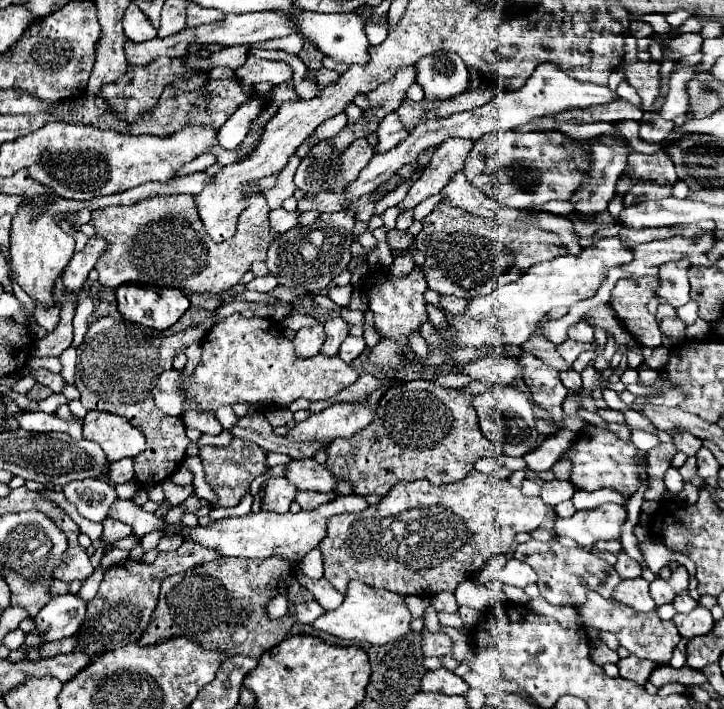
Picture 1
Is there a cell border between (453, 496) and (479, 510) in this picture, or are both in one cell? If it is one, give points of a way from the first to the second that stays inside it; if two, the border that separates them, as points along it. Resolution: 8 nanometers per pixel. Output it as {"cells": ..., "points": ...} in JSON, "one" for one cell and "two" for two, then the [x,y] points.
{"cells":"one","points":[[463,506]]}

